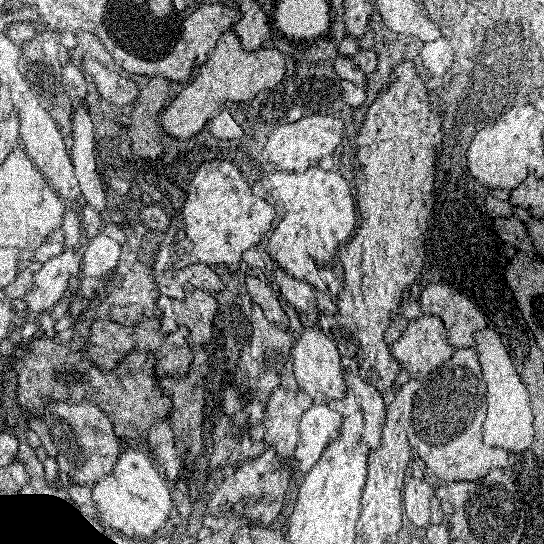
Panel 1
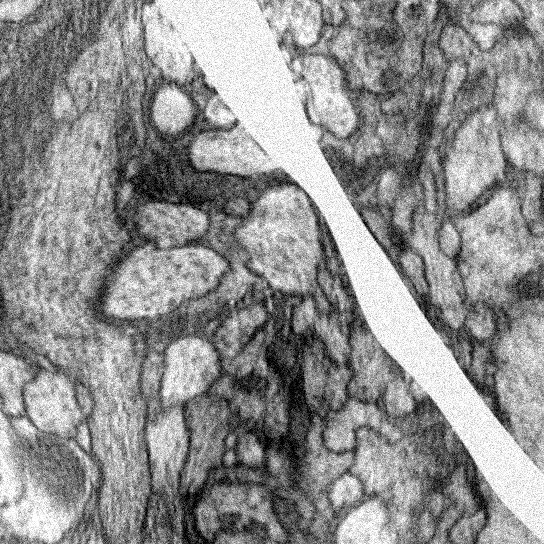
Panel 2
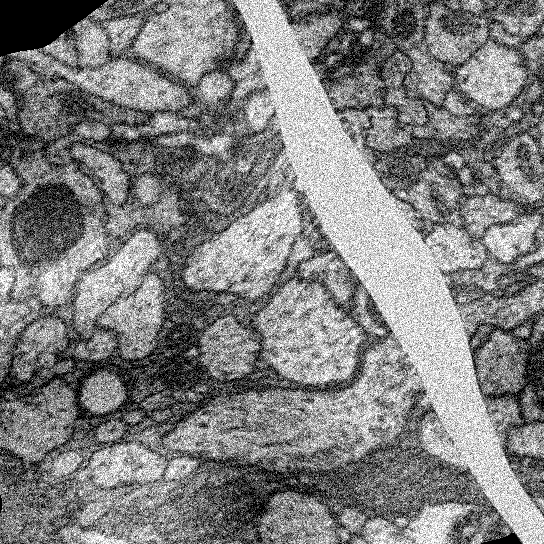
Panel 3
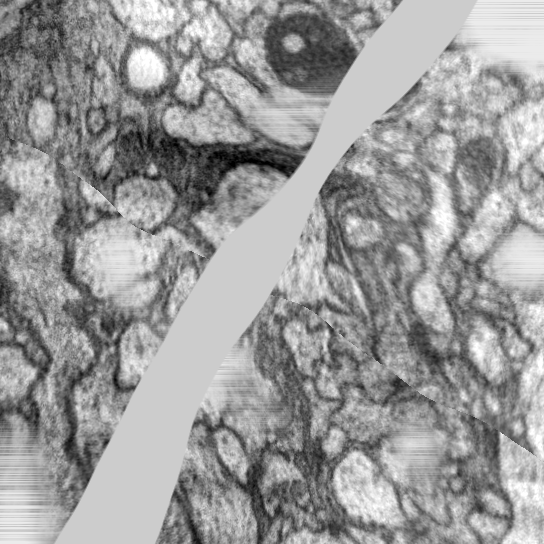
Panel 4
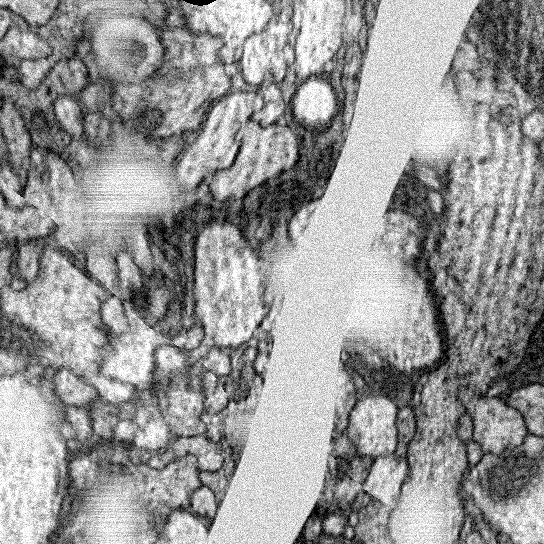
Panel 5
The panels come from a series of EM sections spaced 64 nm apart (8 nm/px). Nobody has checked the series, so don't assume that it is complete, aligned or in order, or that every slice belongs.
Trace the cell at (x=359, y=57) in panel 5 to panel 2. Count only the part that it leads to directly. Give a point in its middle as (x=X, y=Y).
(x=135, y=74)

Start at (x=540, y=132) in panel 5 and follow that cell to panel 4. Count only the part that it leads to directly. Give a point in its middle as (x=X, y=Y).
(x=42, y=119)

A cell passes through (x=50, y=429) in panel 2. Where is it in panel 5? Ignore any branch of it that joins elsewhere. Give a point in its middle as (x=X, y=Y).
(x=499, y=429)

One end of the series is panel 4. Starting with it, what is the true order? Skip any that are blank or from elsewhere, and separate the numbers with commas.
4, 1, 3, 2, 5

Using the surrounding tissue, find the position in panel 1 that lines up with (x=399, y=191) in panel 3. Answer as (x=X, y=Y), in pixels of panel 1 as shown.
(x=255, y=311)

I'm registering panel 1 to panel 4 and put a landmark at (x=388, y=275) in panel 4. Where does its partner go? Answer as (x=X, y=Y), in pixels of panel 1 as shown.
(x=134, y=240)

